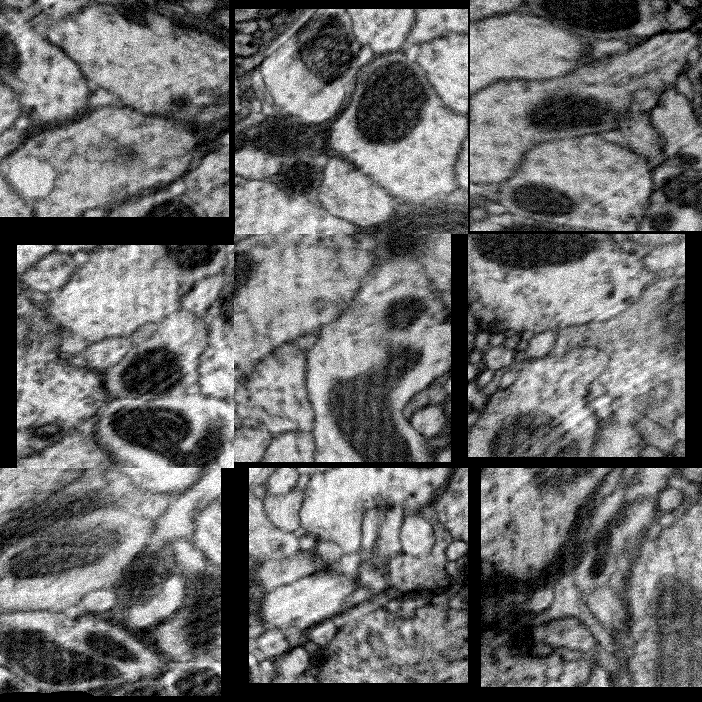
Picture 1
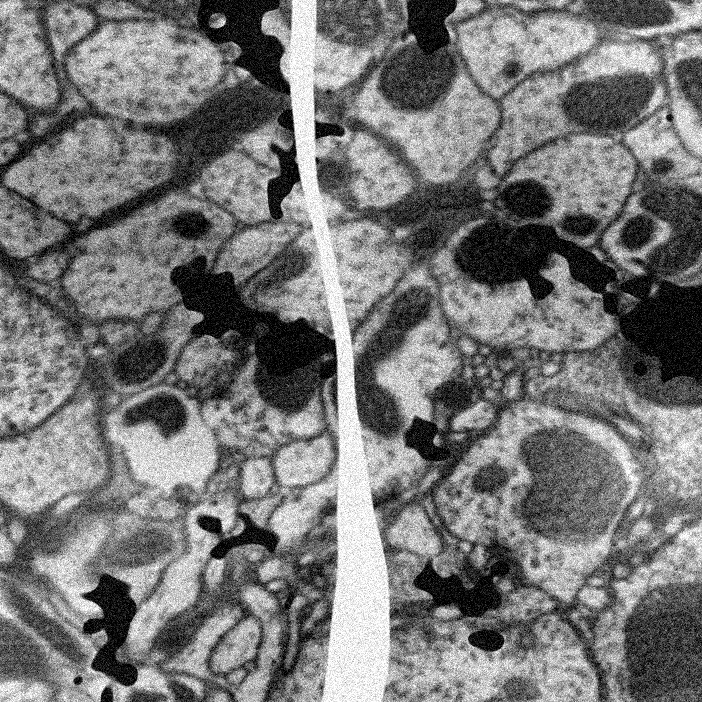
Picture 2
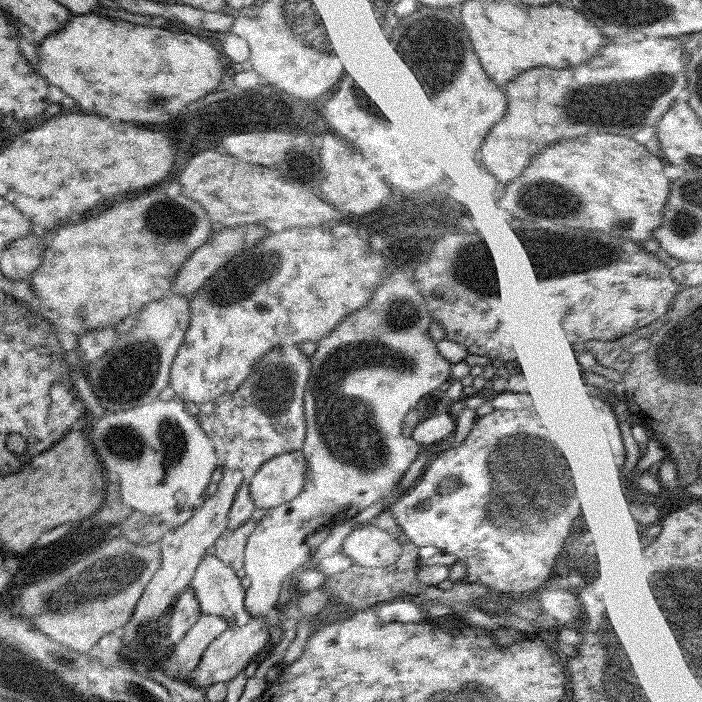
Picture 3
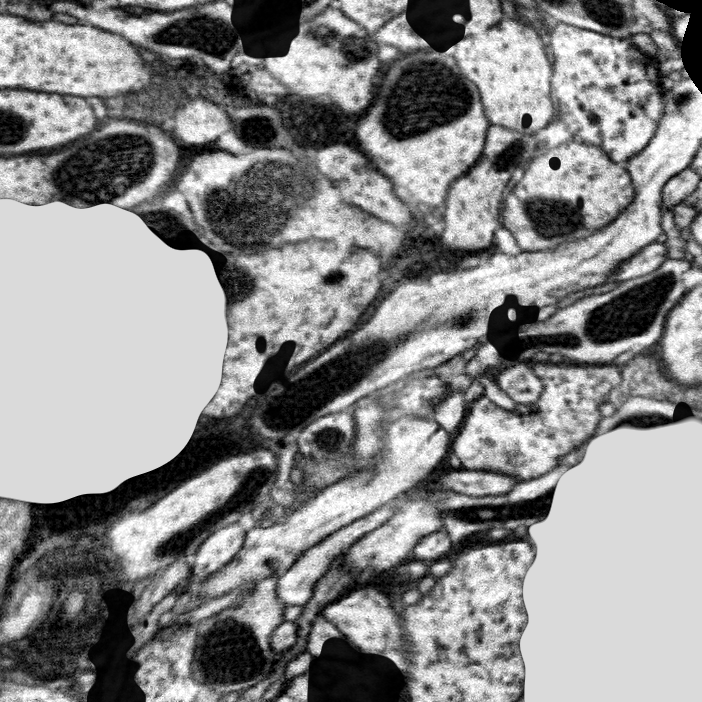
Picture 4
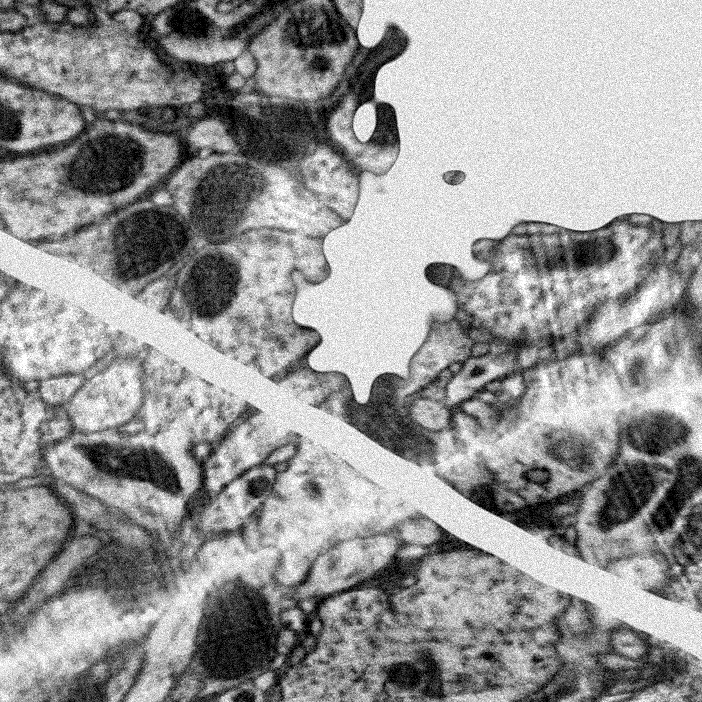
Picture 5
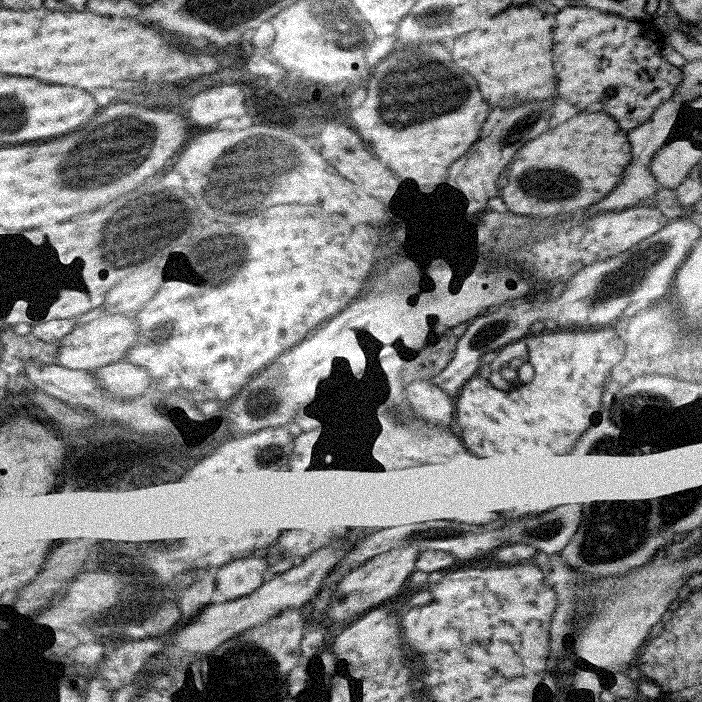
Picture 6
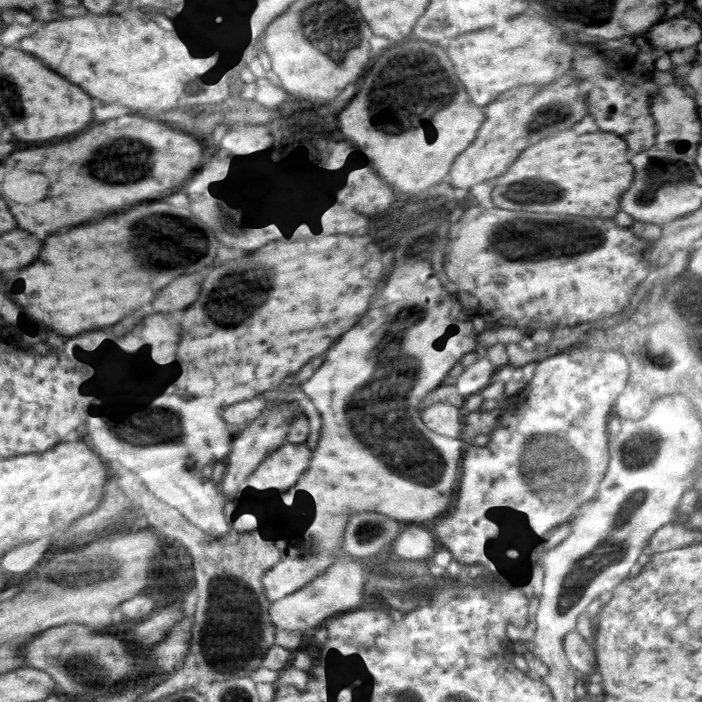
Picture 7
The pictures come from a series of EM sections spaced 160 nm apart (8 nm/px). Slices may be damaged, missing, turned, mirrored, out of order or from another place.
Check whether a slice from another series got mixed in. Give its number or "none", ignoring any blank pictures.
none

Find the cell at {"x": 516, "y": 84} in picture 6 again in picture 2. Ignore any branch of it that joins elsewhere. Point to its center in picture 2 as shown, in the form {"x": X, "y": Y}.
{"x": 533, "y": 43}

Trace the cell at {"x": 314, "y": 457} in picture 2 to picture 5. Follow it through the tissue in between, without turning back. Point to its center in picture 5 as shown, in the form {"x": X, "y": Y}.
{"x": 238, "y": 501}

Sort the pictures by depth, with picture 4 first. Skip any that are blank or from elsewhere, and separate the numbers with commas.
4, 6, 5, 7, 1, 3, 2

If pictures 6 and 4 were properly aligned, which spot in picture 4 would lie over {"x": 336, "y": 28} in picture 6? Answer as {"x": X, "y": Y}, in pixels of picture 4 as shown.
{"x": 331, "y": 40}

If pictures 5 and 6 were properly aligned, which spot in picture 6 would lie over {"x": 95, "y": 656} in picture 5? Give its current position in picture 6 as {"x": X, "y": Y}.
{"x": 100, "y": 642}

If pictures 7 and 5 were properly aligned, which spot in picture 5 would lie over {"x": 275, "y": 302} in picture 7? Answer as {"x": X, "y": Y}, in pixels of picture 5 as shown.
{"x": 253, "y": 290}

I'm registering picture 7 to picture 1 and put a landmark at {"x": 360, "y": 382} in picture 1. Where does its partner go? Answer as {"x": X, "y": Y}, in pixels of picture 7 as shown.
{"x": 370, "y": 386}

